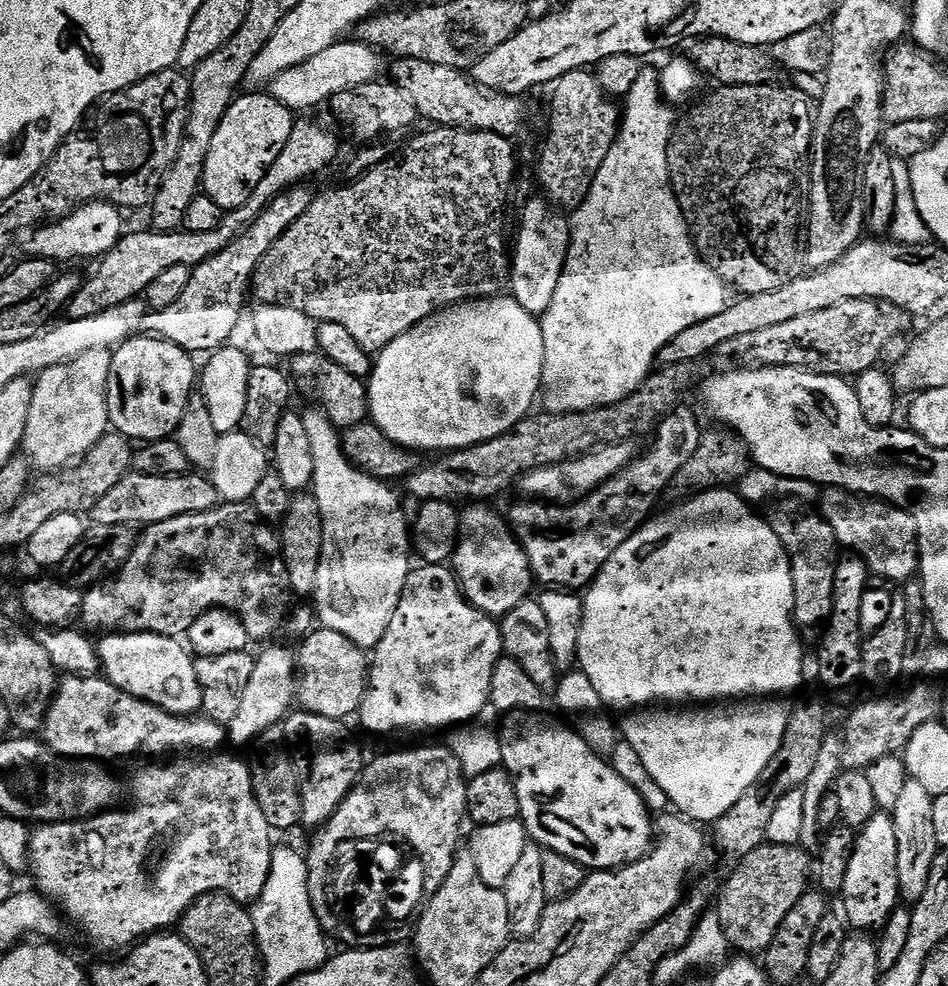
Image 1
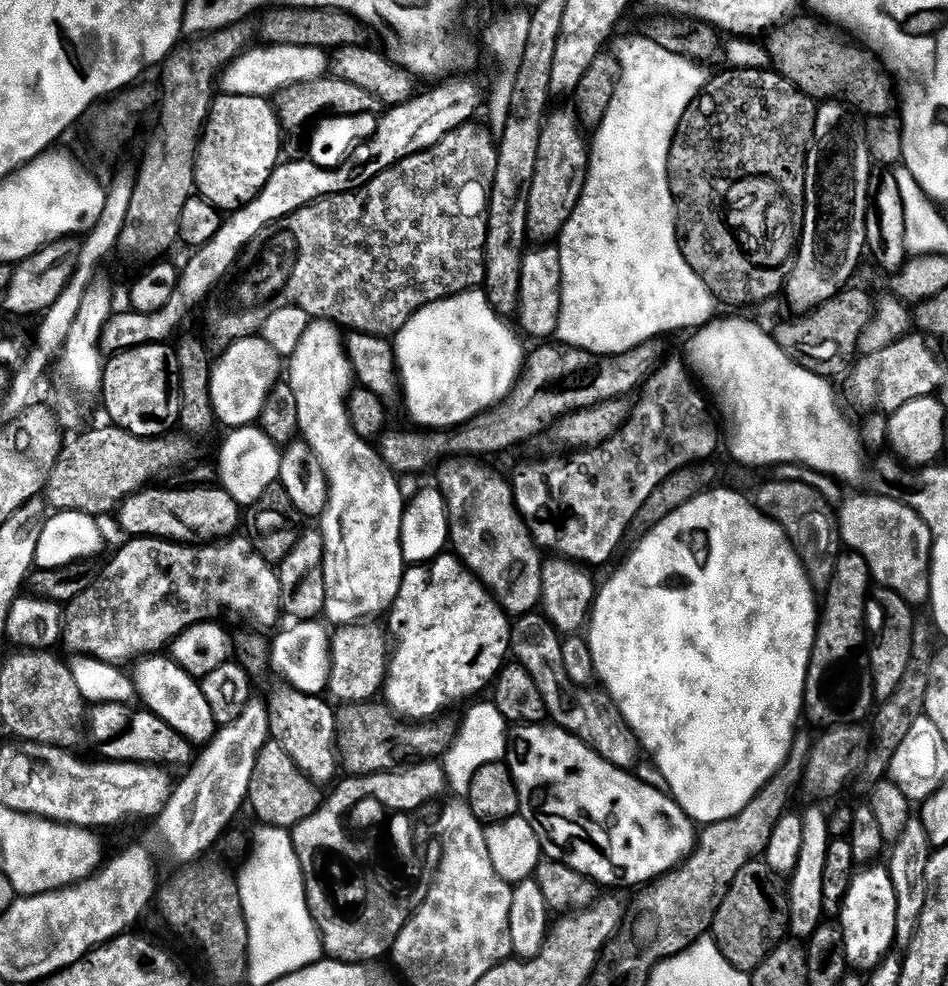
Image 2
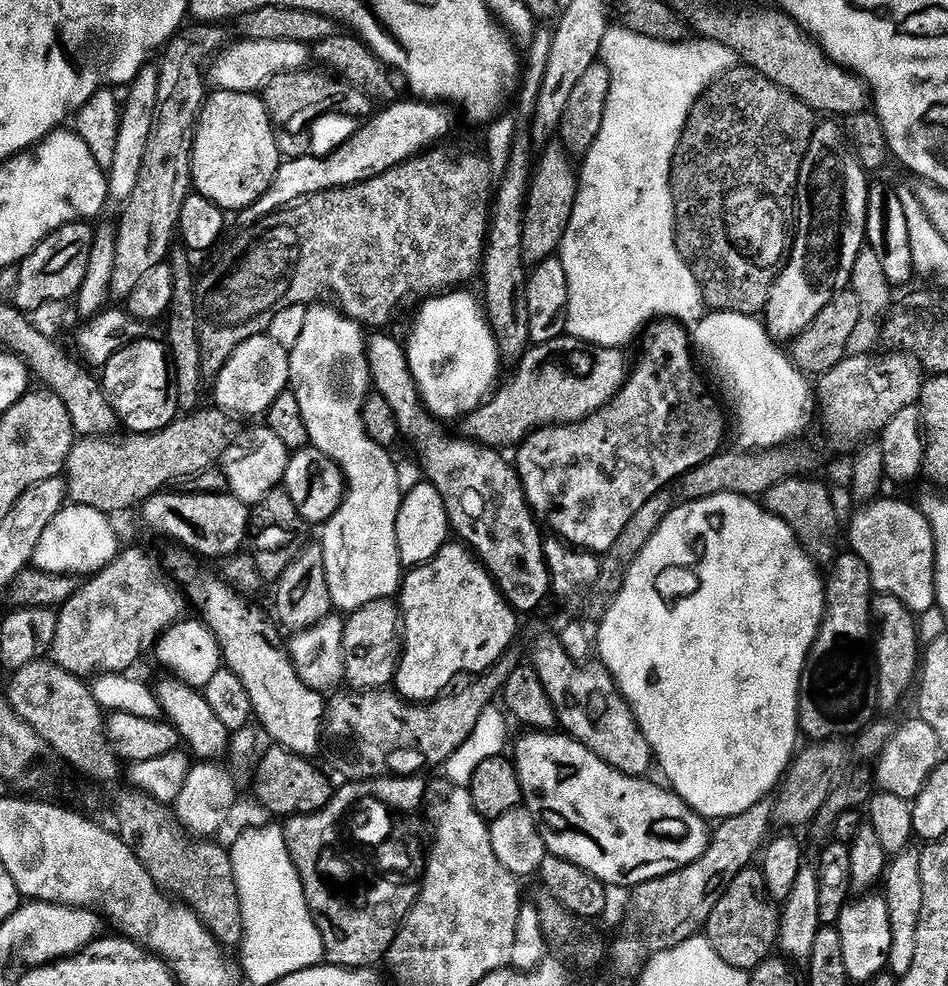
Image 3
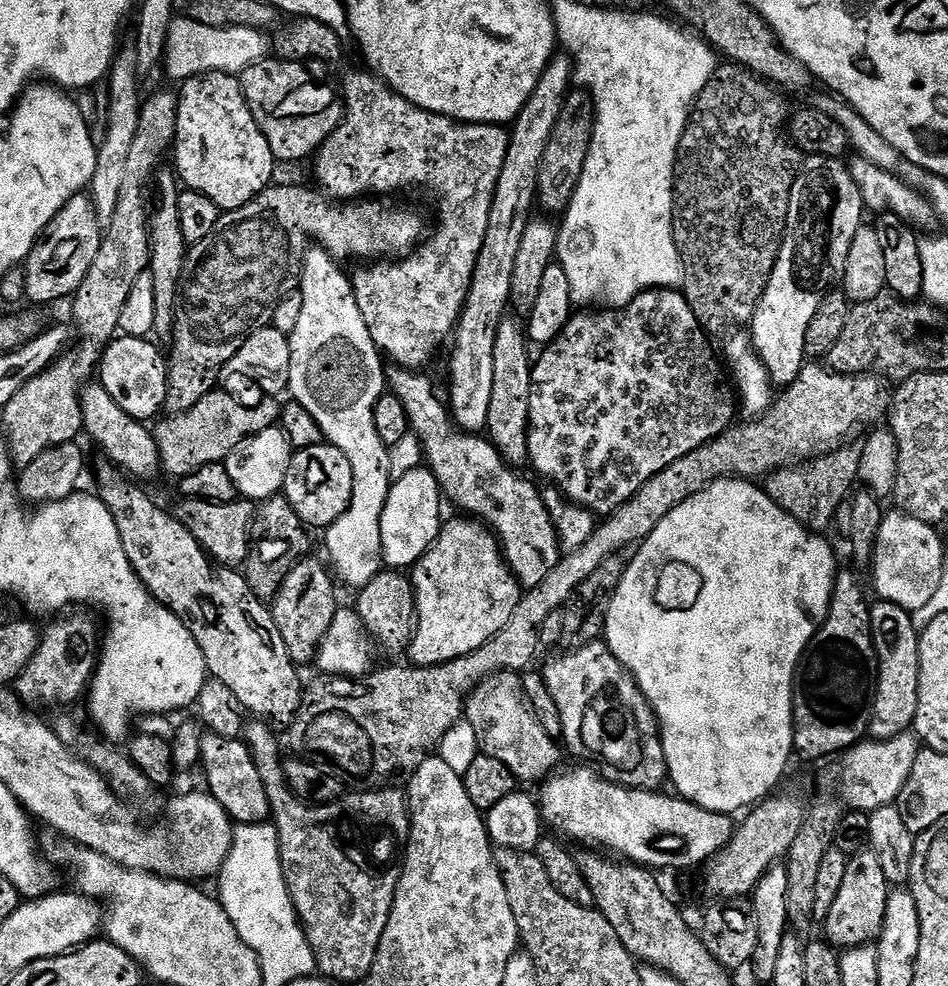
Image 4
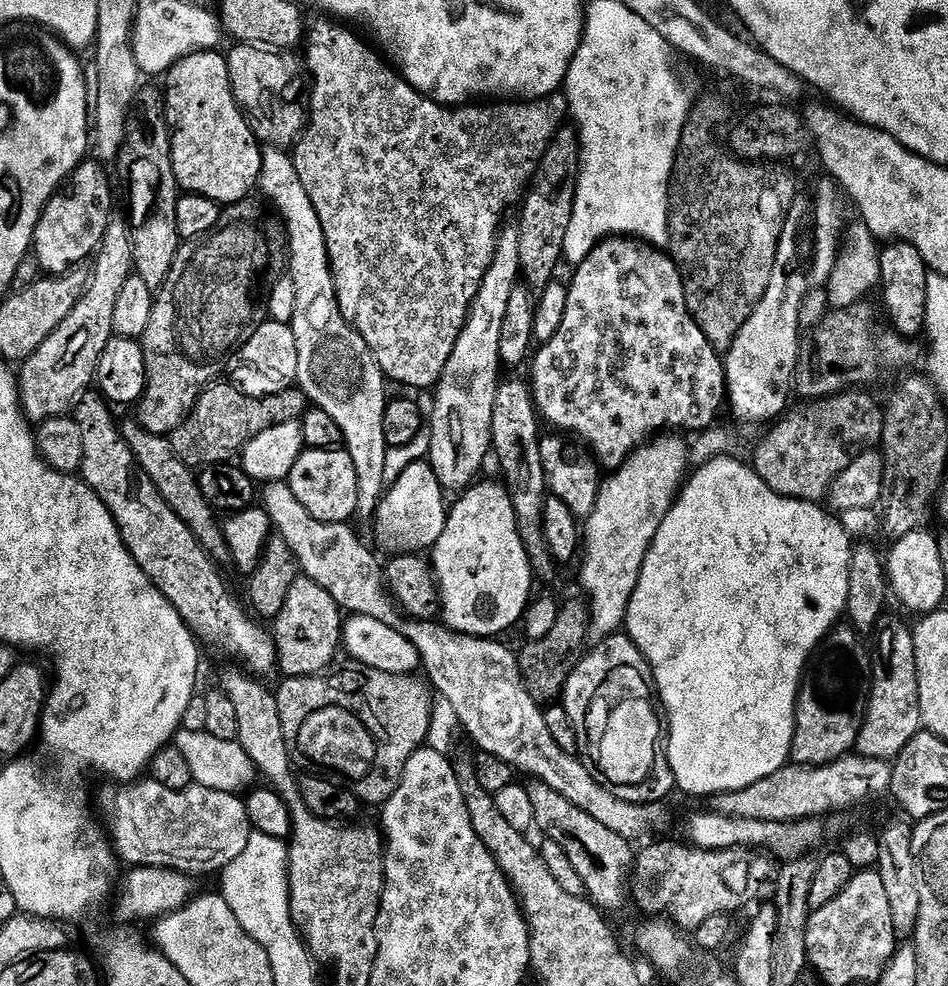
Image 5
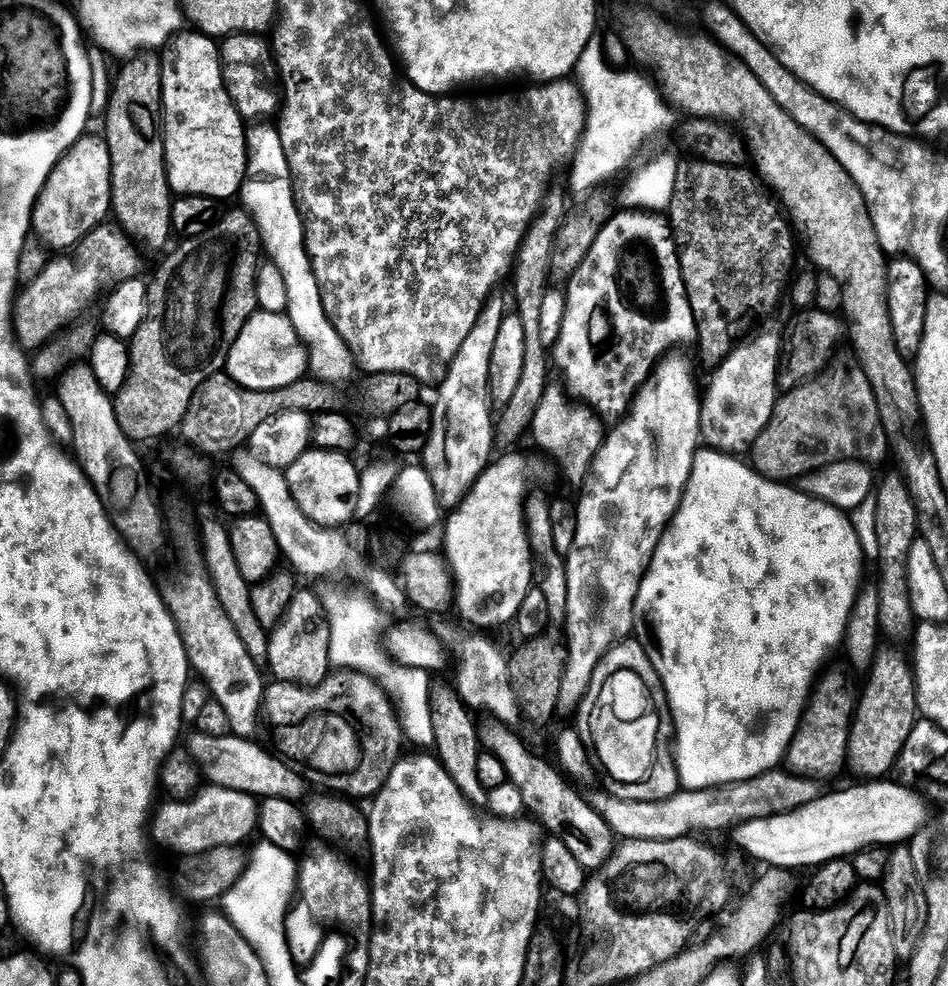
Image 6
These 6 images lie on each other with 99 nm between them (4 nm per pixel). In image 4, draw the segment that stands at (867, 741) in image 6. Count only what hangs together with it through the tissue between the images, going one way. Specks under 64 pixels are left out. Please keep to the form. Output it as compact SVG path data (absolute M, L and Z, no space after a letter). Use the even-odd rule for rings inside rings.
M877 599L870 607L872 640L876 644L876 697L868 730L873 740L889 740L909 731L918 714L918 646L920 632L911 622L912 613L889 600Z

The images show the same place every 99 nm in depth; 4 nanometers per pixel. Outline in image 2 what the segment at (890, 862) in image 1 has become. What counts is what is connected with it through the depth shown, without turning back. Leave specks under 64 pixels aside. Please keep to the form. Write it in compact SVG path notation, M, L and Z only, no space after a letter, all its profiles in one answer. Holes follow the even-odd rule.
M876 862L865 868L868 868L865 872L860 870L853 875L852 885L838 913L838 923L846 946L846 958L849 965L856 970L877 968L889 955L892 944L897 943L898 902L894 894L894 882L883 863Z

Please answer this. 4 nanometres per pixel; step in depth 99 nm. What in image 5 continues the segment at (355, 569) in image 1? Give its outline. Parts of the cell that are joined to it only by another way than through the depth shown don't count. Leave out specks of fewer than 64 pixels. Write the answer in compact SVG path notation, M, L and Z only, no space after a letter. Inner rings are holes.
M284 150L265 151L260 162L258 188L259 191L264 191L265 198L280 211L279 219L286 233L286 272L292 277L296 291L296 305L293 308L293 318L290 323L298 352L296 384L309 405L321 408L339 426L343 447L350 454L354 462L354 470L358 474L360 493L357 509L359 515L368 516L368 518L375 517L382 493L386 488L384 471L388 468L388 455L390 455L382 430L384 408L390 399L389 393L384 393L385 374L376 365L376 360L372 357L372 351L368 349L366 342L357 334L355 328L346 322L346 318L340 312L336 301L336 287L332 281L332 270L328 267L328 251L324 245L324 235L320 229L318 214L310 202L310 194L306 194L306 186L302 186L298 178L295 159Z

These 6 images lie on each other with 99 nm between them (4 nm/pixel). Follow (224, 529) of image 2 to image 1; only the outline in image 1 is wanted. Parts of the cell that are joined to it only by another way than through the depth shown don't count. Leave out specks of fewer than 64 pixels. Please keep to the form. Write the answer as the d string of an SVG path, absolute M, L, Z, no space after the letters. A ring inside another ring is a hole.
M132 470L92 507L90 520L93 525L102 526L151 526L182 514L205 512L217 504L216 487L207 475L141 476Z

